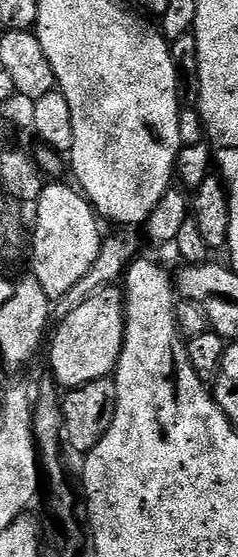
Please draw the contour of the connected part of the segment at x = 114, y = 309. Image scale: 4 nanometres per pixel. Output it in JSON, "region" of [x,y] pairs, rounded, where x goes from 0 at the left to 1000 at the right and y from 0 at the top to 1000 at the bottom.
{"region":[[[504,517],[416,519],[340,551],[252,571],[248,583],[239,600],[231,591],[214,605],[223,623],[206,652],[261,700],[328,698],[487,664],[525,616],[525,535]]]}

